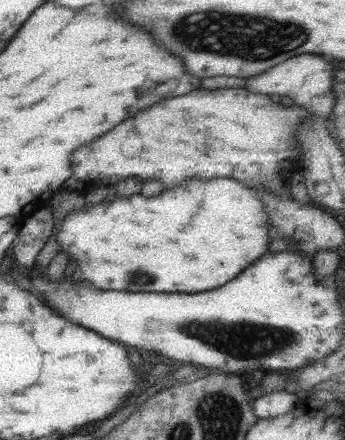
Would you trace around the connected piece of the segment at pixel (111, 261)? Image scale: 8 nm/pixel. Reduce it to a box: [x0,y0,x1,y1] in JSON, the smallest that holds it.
[56,179,272,293]

